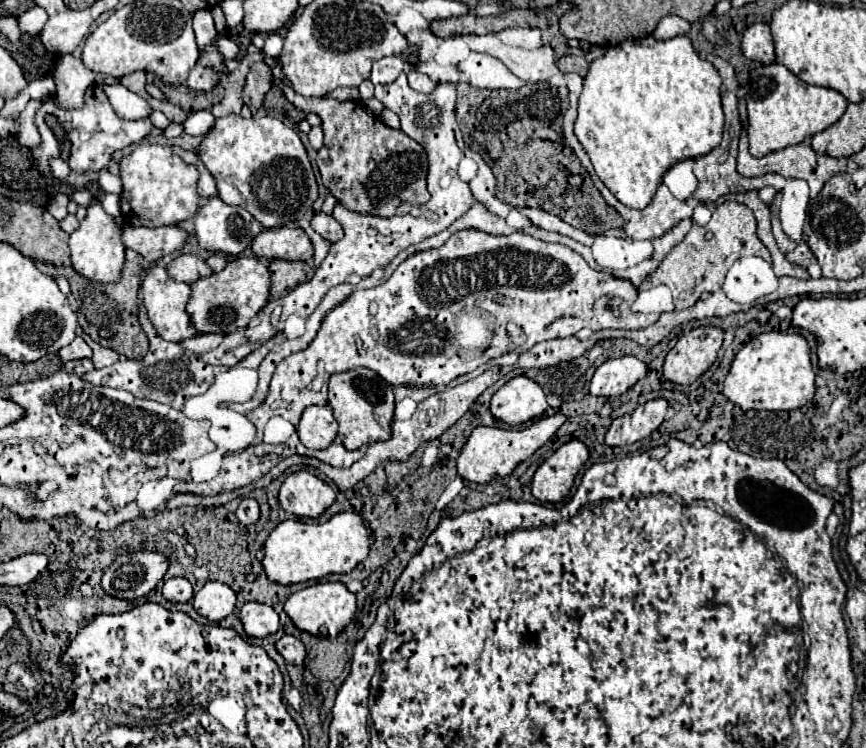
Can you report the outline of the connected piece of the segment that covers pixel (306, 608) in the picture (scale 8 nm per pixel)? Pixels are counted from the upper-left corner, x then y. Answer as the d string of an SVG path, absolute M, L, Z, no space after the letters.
M339 581L335 583L315 583L301 591L295 591L285 601L285 613L295 623L299 631L307 631L313 637L337 637L355 617L355 595Z

